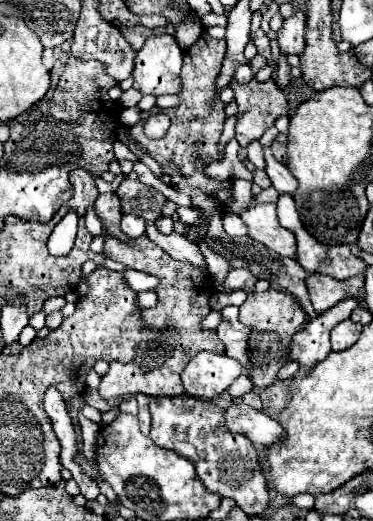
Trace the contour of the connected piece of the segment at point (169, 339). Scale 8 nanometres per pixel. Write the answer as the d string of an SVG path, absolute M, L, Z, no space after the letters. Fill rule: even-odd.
M146 234L136 238L134 246L122 244L120 240L106 236L103 252L110 259L126 264L128 268L156 274L160 278L160 286L156 288L158 304L152 310L144 310L144 320L150 324L166 324L166 346L158 346L158 348L140 346L138 354L142 354L142 360L134 360L130 363L110 362L110 370L100 378L100 386L98 386L100 396L104 400L134 396L138 392L146 396L180 396L184 392L180 382L180 372L184 370L192 354L198 354L200 350L224 354L224 344L218 340L216 330L200 328L200 320L210 312L208 298L214 292L212 280L204 276L202 270L186 262L172 260L160 246L148 240Z

